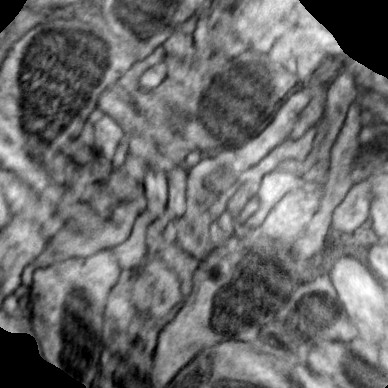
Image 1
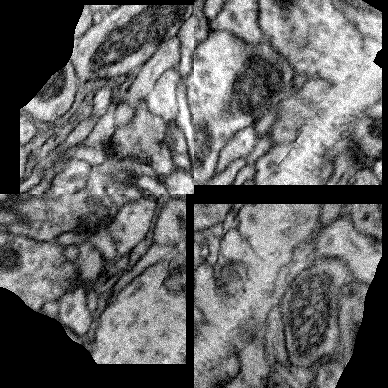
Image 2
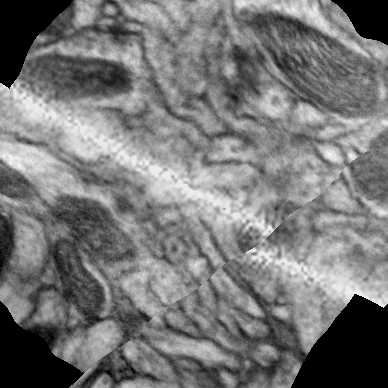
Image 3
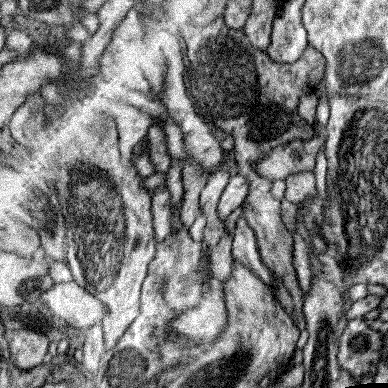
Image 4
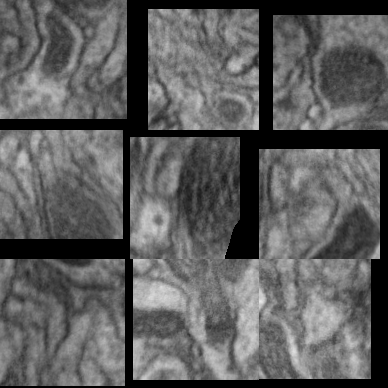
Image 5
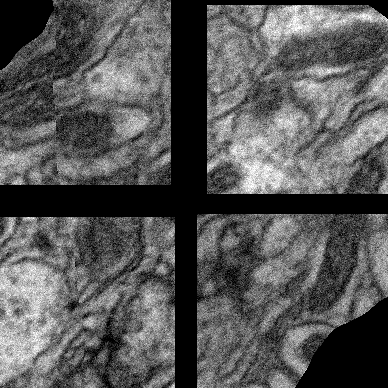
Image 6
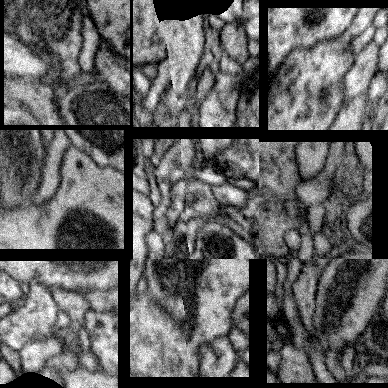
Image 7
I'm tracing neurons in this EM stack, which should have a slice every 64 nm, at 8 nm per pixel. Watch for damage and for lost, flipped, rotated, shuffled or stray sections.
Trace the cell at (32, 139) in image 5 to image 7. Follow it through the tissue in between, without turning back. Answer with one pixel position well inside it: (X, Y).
(216, 113)

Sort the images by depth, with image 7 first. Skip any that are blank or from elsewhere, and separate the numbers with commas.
7, 2, 6, 5, 3, 1, 4

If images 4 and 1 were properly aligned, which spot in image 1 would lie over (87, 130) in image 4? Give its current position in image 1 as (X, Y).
(299, 213)

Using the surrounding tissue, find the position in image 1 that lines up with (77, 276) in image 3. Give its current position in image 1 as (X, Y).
(294, 327)

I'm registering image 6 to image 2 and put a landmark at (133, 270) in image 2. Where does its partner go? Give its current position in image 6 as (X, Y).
(66, 343)

